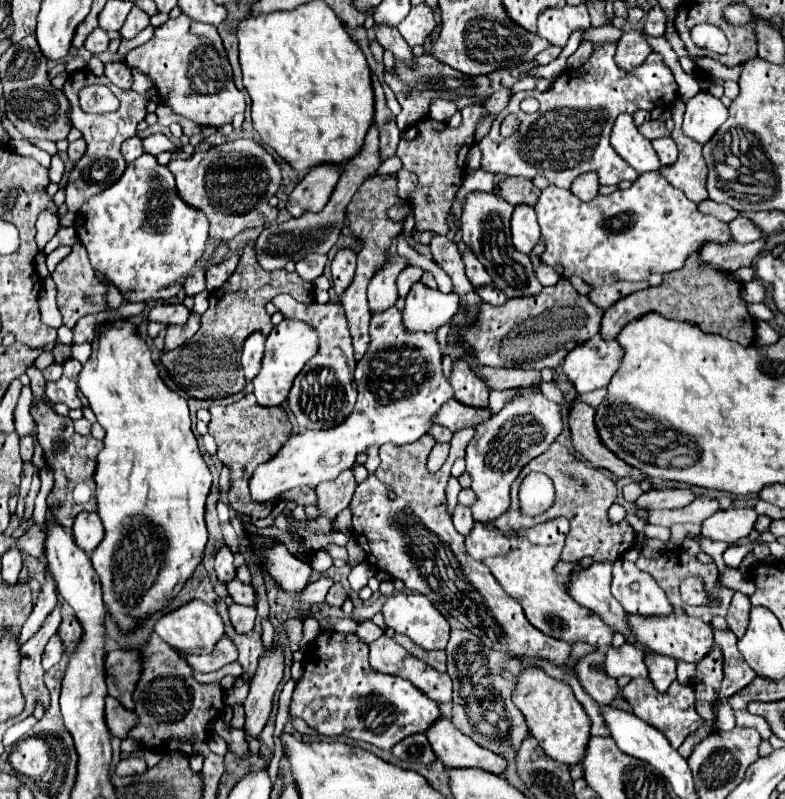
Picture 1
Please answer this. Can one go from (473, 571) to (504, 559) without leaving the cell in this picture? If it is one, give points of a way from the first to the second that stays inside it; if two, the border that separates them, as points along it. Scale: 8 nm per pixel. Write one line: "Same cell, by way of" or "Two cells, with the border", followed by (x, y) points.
Two cells, with the border (465, 537), (466, 551), (470, 553), (470, 556), (483, 562), (490, 568), (500, 586), (522, 605), (530, 624), (540, 631)

